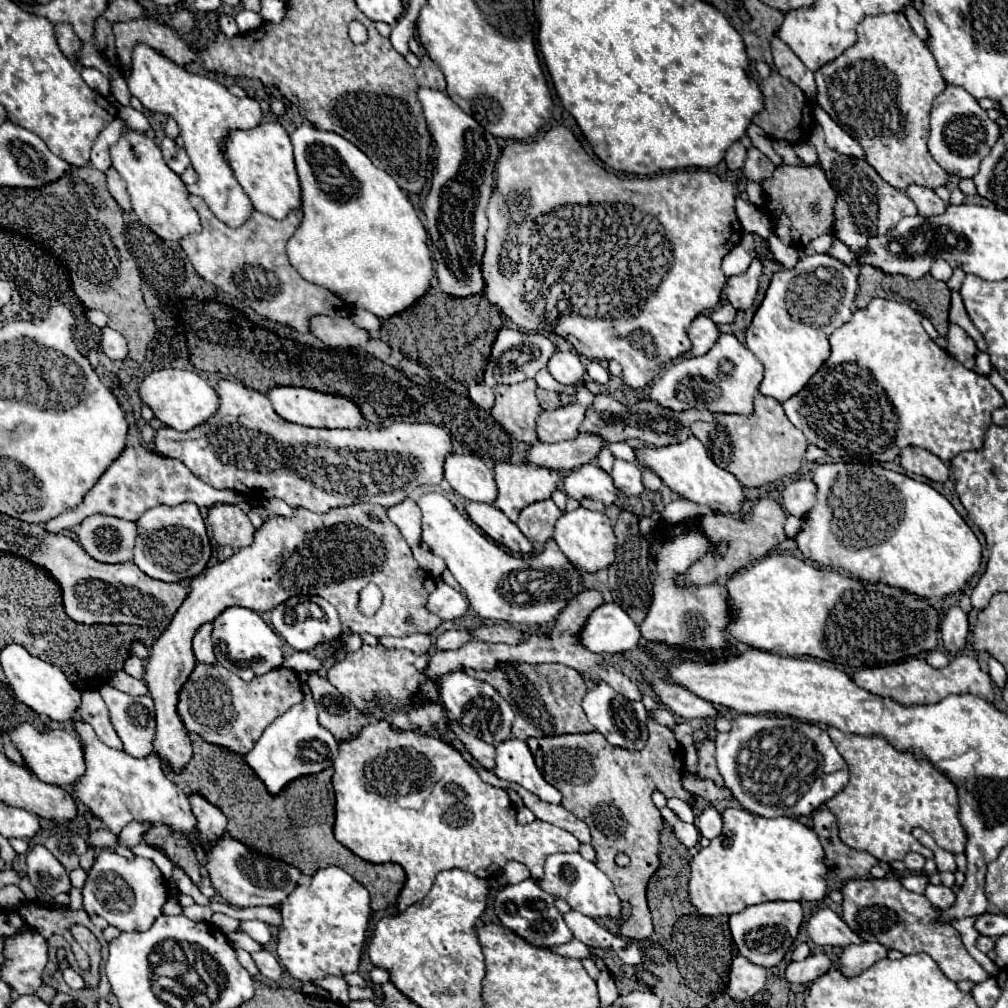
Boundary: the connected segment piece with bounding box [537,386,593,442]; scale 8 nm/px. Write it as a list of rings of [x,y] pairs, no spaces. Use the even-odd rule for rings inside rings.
[[[583,386],[573,406],[545,410],[537,420],[537,434],[541,442],[563,442],[579,436],[579,426],[585,410],[591,406],[593,394]]]

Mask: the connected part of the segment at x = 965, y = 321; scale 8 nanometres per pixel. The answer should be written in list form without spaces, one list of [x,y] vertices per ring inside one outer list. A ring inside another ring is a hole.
[[[951,290],[951,308],[949,308],[949,322],[951,324],[957,324],[957,326],[961,326],[975,342],[977,342],[977,346],[979,346],[979,350],[981,352],[985,352],[987,350],[987,346],[985,346],[985,340],[981,338],[981,332],[973,326],[973,322],[969,320],[969,316],[967,316],[967,312],[965,312],[965,306],[963,306],[963,302],[961,302],[961,296],[957,294],[957,290]]]

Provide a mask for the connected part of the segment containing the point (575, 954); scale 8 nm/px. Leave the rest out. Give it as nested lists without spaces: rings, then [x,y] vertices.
[[[571,940],[571,942],[567,942],[567,944],[559,944],[559,946],[537,946],[537,948],[541,948],[541,950],[549,950],[549,952],[555,952],[555,954],[559,954],[559,956],[569,956],[569,958],[585,958],[585,956],[591,956],[591,952],[589,952],[589,948],[583,944],[583,942],[579,942],[579,940]]]

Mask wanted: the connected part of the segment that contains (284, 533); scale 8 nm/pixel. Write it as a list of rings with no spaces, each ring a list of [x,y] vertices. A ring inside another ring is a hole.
[[[351,504],[343,508],[329,510],[325,514],[315,514],[307,508],[295,508],[291,518],[285,516],[271,516],[263,522],[261,528],[255,530],[255,540],[251,546],[237,550],[231,558],[203,570],[199,576],[193,578],[191,582],[191,592],[173,616],[169,628],[163,632],[163,636],[157,638],[157,642],[151,646],[151,656],[145,668],[145,684],[149,688],[149,694],[153,698],[155,708],[155,752],[173,766],[173,770],[181,770],[185,762],[191,758],[191,742],[187,738],[187,730],[183,728],[183,722],[177,714],[177,694],[181,686],[187,682],[193,666],[197,664],[191,648],[191,640],[195,632],[205,624],[213,622],[225,608],[231,606],[243,606],[255,612],[267,612],[273,610],[275,606],[283,604],[291,596],[309,596],[317,594],[329,600],[339,614],[339,620],[343,630],[347,632],[369,632],[373,636],[405,636],[413,632],[425,632],[431,634],[433,630],[439,628],[441,618],[431,614],[425,606],[429,598],[429,588],[427,588],[427,572],[417,564],[417,560],[411,554],[409,544],[401,536],[399,528],[387,518],[387,508],[379,504]],[[367,512],[375,512],[381,522],[371,522]],[[369,582],[375,582],[381,592],[383,592],[383,604],[373,616],[363,616],[359,612],[359,592],[365,588]]]

